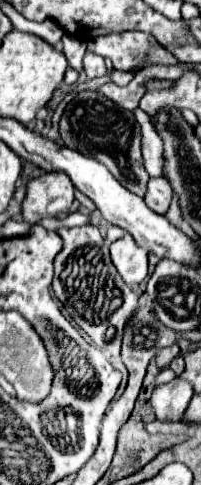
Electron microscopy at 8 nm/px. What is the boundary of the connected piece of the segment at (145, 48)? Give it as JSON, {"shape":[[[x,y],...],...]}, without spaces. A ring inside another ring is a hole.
{"shape":[[[126,31],[99,36],[87,42],[87,50],[103,58],[111,58],[115,70],[139,70],[155,64],[177,64],[168,50],[155,45],[151,34]],[[130,40],[131,42],[123,42]]]}

